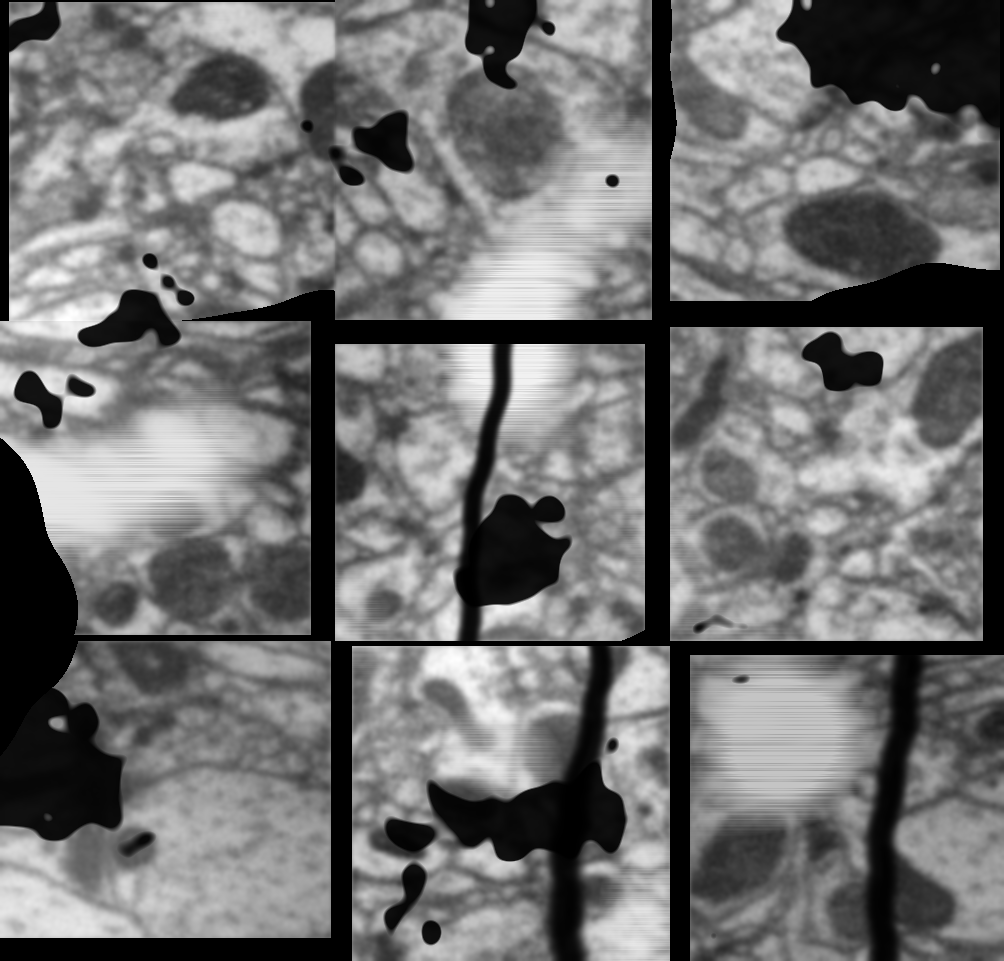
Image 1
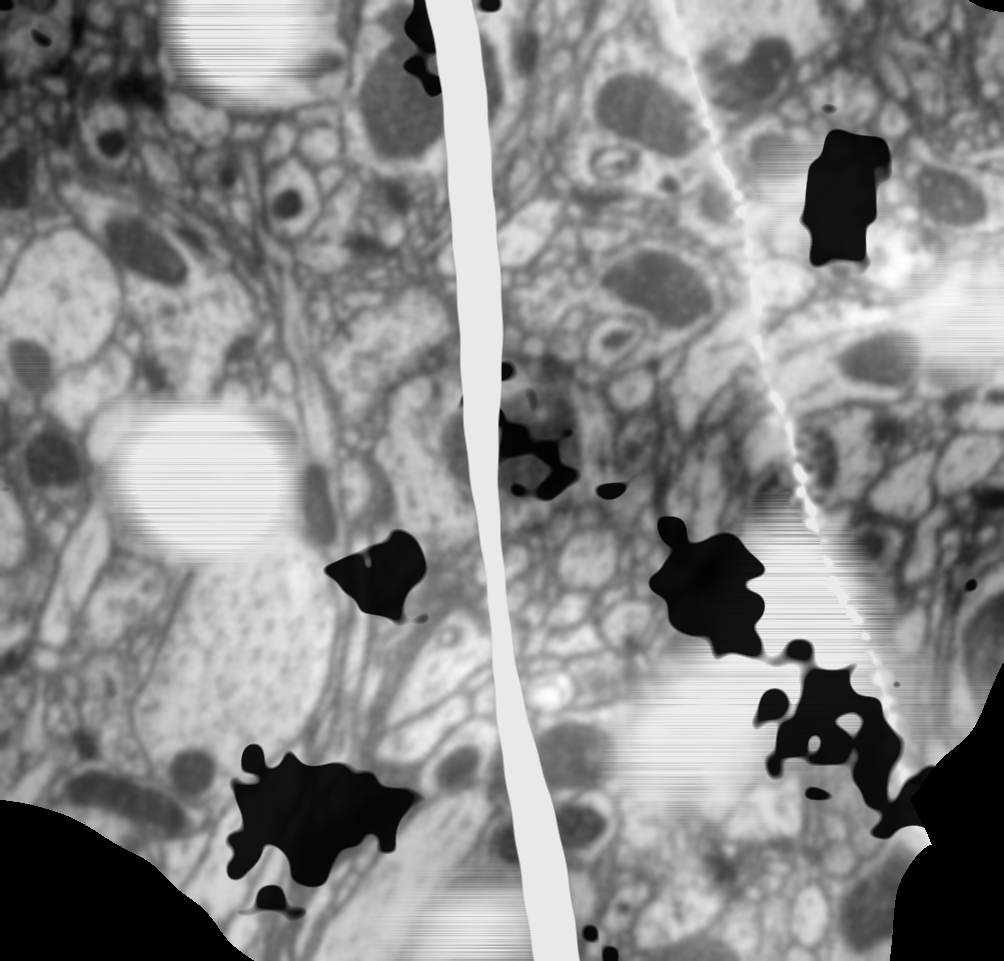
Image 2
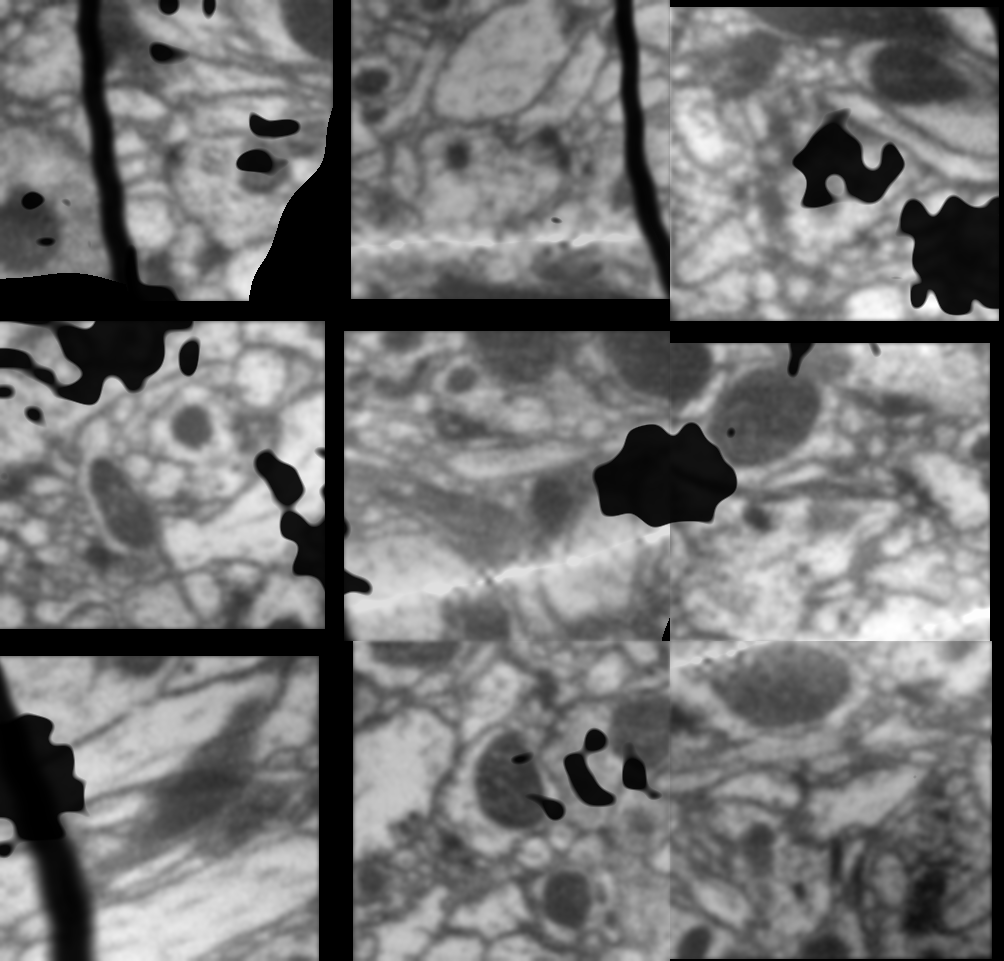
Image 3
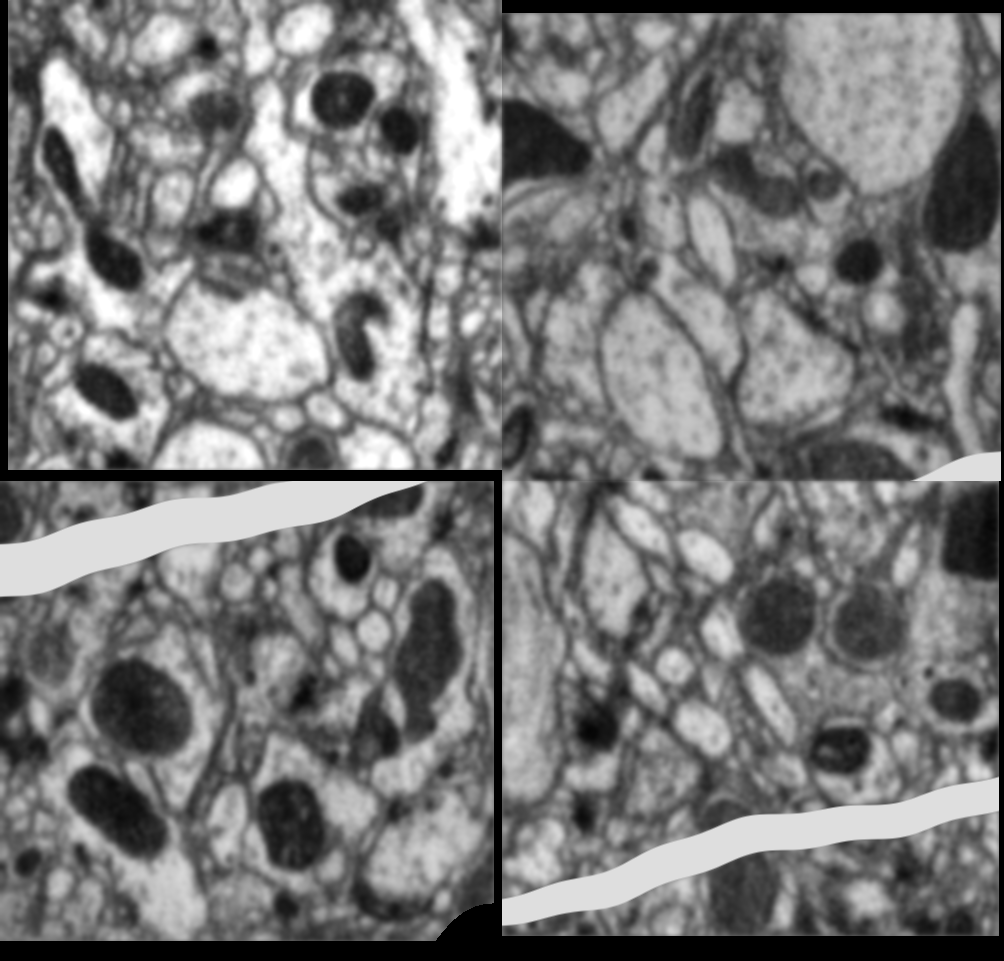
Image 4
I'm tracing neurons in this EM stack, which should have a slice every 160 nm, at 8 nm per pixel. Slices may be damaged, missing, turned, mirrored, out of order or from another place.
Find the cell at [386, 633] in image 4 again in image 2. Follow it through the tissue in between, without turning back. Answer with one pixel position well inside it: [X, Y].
[321, 144]

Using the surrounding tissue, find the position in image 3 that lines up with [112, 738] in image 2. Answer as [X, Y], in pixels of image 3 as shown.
[483, 516]

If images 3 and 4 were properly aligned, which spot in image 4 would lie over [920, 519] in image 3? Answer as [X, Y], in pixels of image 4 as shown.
[240, 562]

